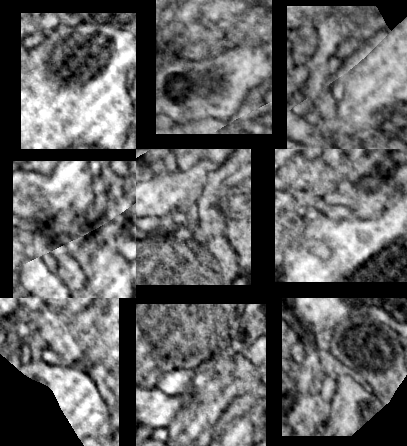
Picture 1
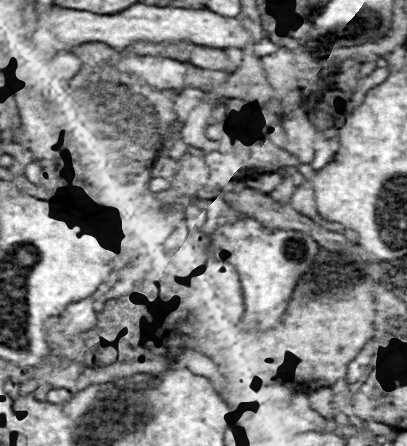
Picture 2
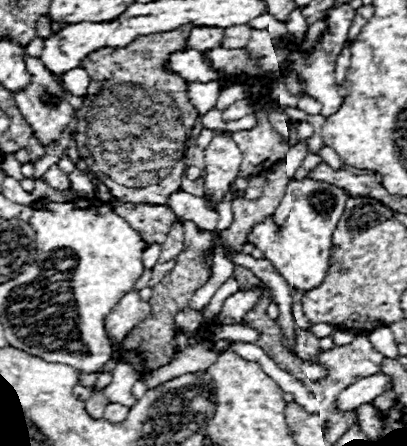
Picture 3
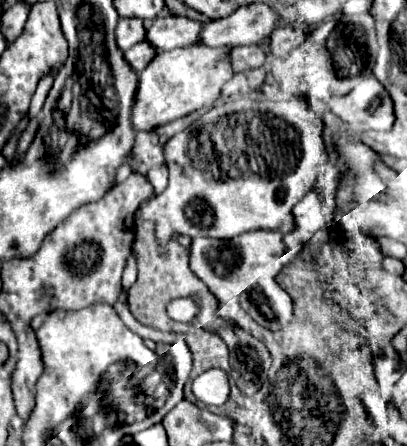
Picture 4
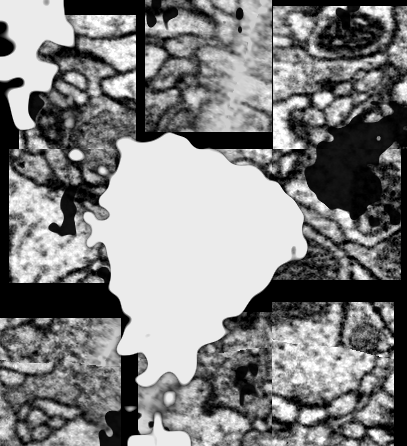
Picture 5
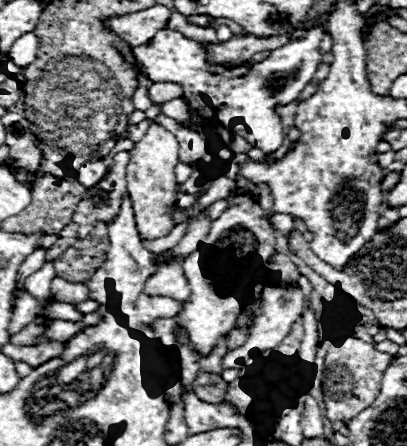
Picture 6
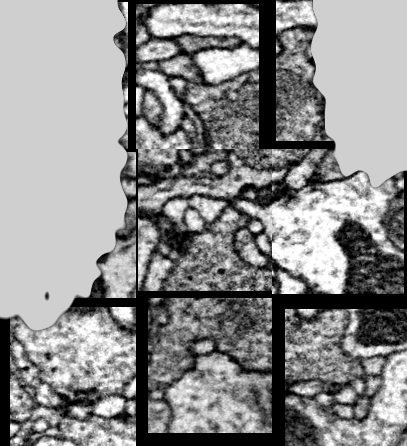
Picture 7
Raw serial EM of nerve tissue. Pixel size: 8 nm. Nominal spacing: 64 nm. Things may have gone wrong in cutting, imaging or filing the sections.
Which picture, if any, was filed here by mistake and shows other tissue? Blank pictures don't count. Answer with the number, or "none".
4

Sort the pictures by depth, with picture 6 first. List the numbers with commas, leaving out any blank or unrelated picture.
6, 1, 3, 2, 7, 5

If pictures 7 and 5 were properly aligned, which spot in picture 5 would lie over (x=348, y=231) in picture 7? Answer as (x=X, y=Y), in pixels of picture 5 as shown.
(x=14, y=229)

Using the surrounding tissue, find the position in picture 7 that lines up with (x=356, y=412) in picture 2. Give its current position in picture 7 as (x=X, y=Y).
(x=27, y=416)

